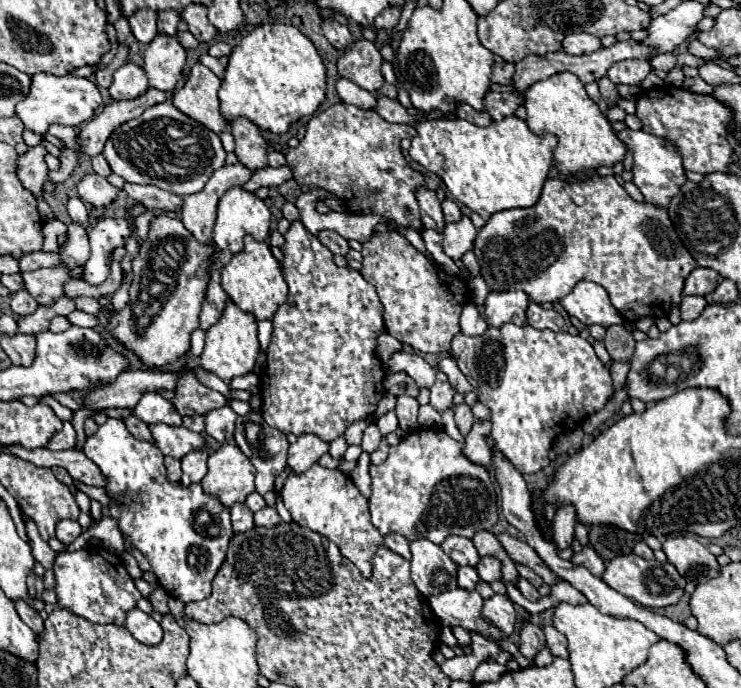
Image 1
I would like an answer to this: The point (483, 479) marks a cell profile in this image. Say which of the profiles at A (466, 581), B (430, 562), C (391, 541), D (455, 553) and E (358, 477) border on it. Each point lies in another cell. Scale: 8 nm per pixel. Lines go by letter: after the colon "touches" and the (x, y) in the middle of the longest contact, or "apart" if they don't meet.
A: apart
B: touches (428, 540)
C: touches (400, 534)
D: touches (457, 535)
E: touches (370, 481)

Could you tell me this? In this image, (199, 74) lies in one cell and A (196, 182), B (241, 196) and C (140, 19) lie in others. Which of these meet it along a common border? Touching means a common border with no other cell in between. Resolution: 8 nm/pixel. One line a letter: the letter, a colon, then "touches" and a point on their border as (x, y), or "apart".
A: touches (193, 118)
B: apart
C: apart

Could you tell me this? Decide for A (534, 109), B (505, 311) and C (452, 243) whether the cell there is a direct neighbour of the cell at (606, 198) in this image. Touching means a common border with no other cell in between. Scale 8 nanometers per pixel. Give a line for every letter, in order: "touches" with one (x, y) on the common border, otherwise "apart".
A: touches (573, 176)
B: touches (513, 290)
C: touches (474, 239)

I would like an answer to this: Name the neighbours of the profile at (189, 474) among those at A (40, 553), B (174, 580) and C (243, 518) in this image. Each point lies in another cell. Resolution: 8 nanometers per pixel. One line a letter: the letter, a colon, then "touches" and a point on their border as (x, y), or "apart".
A: apart
B: touches (187, 486)
C: apart

